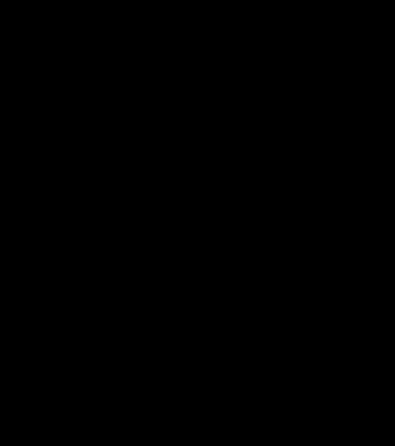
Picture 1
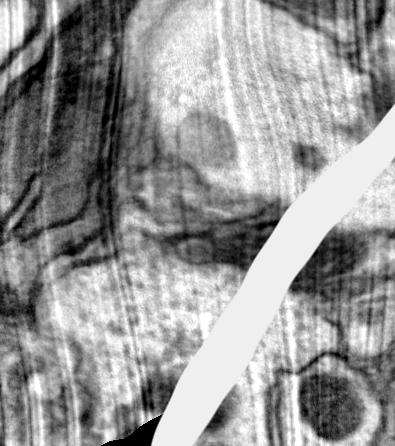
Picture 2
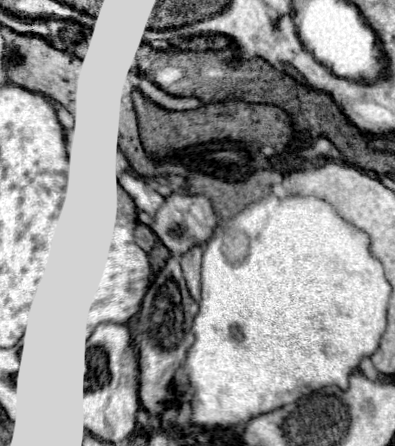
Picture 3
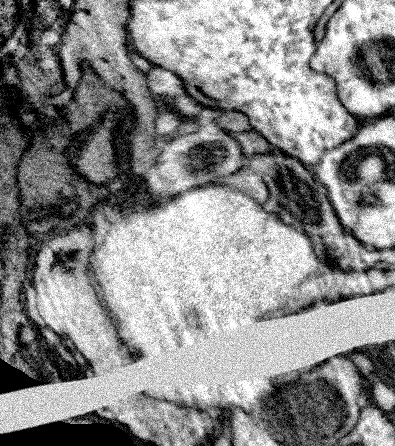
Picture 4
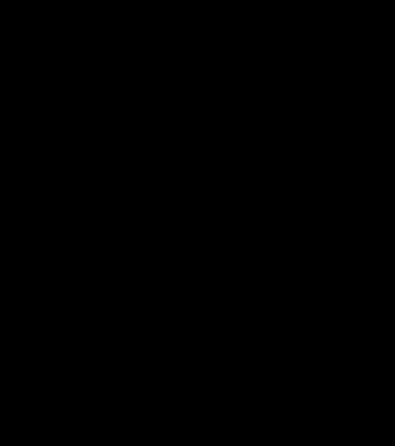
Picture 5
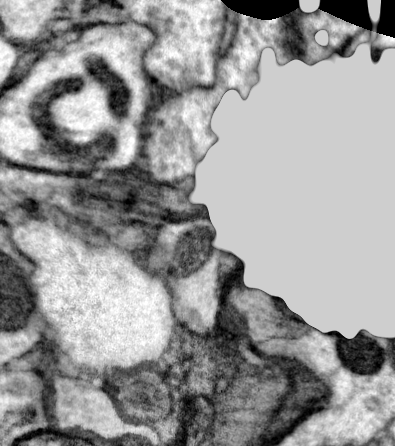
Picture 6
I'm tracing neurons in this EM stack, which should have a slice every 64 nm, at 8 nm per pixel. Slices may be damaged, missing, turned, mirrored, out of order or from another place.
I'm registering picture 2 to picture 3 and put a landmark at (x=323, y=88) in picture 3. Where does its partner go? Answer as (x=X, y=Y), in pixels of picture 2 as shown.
(x=48, y=45)

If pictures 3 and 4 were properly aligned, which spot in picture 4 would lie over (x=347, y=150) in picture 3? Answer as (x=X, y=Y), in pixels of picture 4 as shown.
(x=13, y=243)

